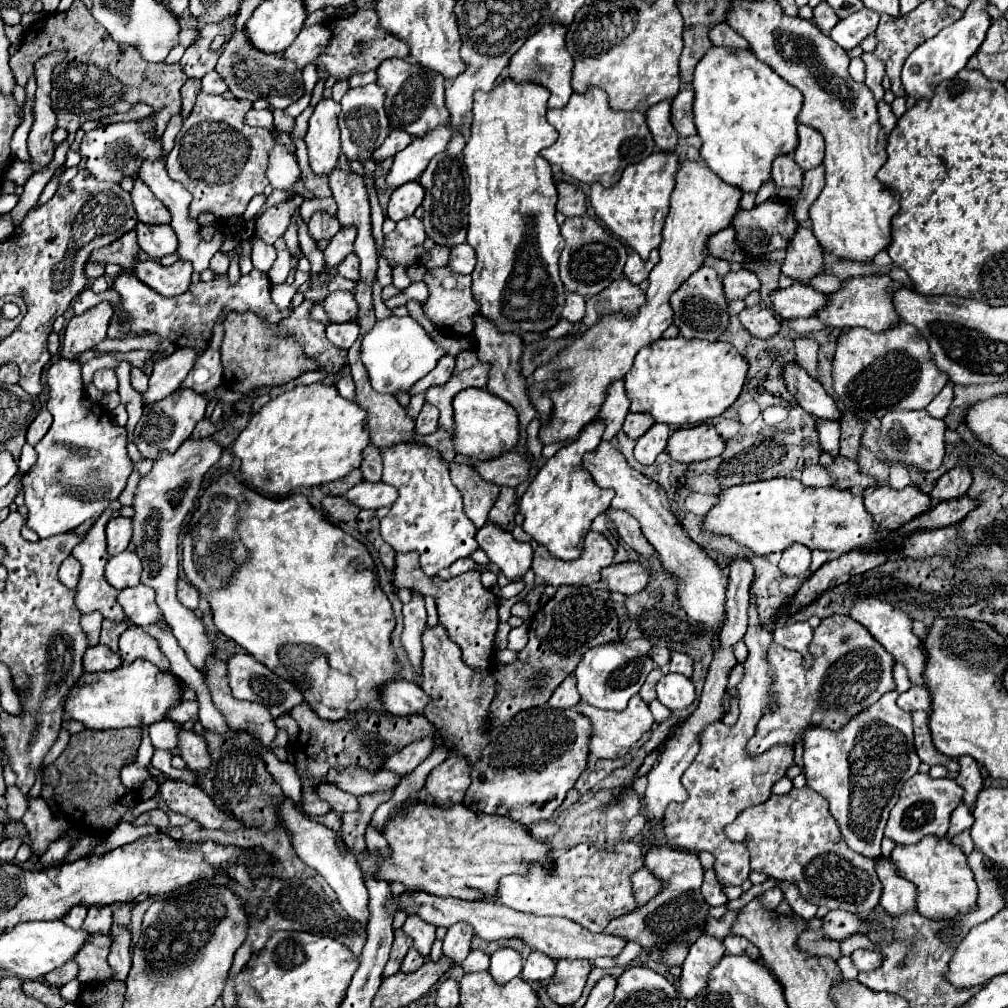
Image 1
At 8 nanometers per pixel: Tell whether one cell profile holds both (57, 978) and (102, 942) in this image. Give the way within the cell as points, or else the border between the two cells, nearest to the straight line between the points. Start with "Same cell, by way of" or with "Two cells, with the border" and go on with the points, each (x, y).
Two cells, with the border (73, 959), (79, 968), (76, 979)

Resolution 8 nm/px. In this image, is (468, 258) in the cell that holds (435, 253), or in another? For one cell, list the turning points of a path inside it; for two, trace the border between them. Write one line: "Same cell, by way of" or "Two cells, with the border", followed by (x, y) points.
Two cells, with the border (446, 267), (446, 264), (448, 264), (448, 260), (450, 260), (451, 247)

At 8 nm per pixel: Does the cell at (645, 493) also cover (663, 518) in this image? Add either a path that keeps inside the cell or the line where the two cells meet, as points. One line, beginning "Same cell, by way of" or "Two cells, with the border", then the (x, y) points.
Same cell, by way of (655, 503)

